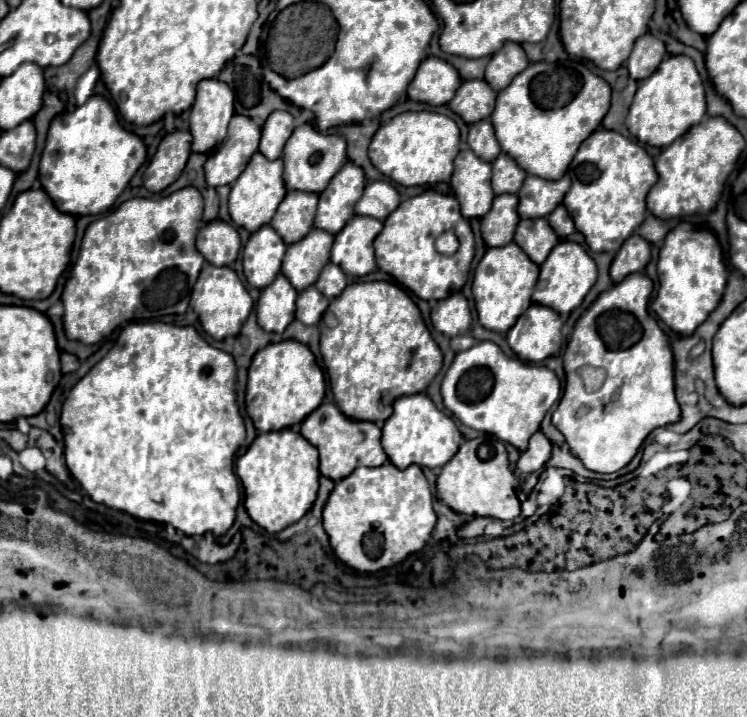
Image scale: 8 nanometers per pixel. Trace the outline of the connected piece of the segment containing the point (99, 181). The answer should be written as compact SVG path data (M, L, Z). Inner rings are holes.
M92 95L72 113L64 111L52 119L40 159L40 183L58 211L100 215L110 211L144 159L146 145L142 139L120 125L112 105L102 95Z

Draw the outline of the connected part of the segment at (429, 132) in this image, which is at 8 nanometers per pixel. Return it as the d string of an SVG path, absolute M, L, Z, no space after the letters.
M406 111L390 119L374 133L368 157L380 173L398 185L410 187L450 181L454 171L454 157L459 151L460 129L450 117L434 111Z

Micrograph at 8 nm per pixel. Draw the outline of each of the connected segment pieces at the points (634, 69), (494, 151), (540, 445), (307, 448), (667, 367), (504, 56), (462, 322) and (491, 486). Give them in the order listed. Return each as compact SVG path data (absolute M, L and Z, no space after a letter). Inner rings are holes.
M652 33L642 35L640 39L636 39L634 49L628 57L628 71L632 79L646 79L648 75L652 75L652 71L656 71L656 67L660 65L660 61L666 57L666 47L660 39L656 39Z
M482 119L482 121L470 125L468 145L476 155L480 155L480 159L484 159L484 161L496 159L496 155L500 153L500 145L496 141L494 127L492 127L490 119Z
M536 431L530 439L530 445L526 451L522 451L516 467L524 473L532 473L532 471L538 471L542 469L548 459L550 459L550 453L552 453L552 443L546 439L546 435L542 431Z
M282 429L260 433L248 451L236 461L236 473L244 487L244 505L252 521L268 533L278 533L296 523L314 503L318 491L318 451L298 431Z
M632 273L624 281L612 285L608 291L600 293L598 299L576 321L574 333L564 351L566 389L556 411L552 413L552 423L566 437L572 455L578 457L586 469L596 473L620 471L634 459L644 439L656 427L678 423L682 417L674 395L674 355L668 337L648 311L650 295L652 281L646 277L646 273ZM584 365L602 367L606 371L606 379L596 391L586 391L580 375L576 373Z
M504 43L486 65L486 81L494 91L502 91L508 83L528 67L528 57L518 43Z
M452 293L446 299L440 299L432 307L432 325L436 331L456 337L468 333L470 329L470 307L462 293Z
M482 435L464 441L458 453L442 467L436 479L436 489L438 499L458 513L484 515L504 521L520 515L520 501L516 491L519 489L519 481L514 477L514 471L510 469L504 443L492 435Z

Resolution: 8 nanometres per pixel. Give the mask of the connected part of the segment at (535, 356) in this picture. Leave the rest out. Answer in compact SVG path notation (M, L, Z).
M532 303L506 337L508 345L520 359L540 363L546 357L560 353L562 319L550 307Z

